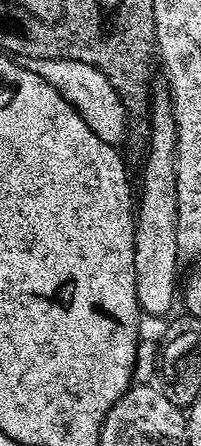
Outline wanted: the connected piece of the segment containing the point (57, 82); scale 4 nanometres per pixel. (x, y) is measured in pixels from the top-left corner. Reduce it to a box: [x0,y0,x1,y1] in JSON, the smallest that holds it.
[23,56,127,147]

